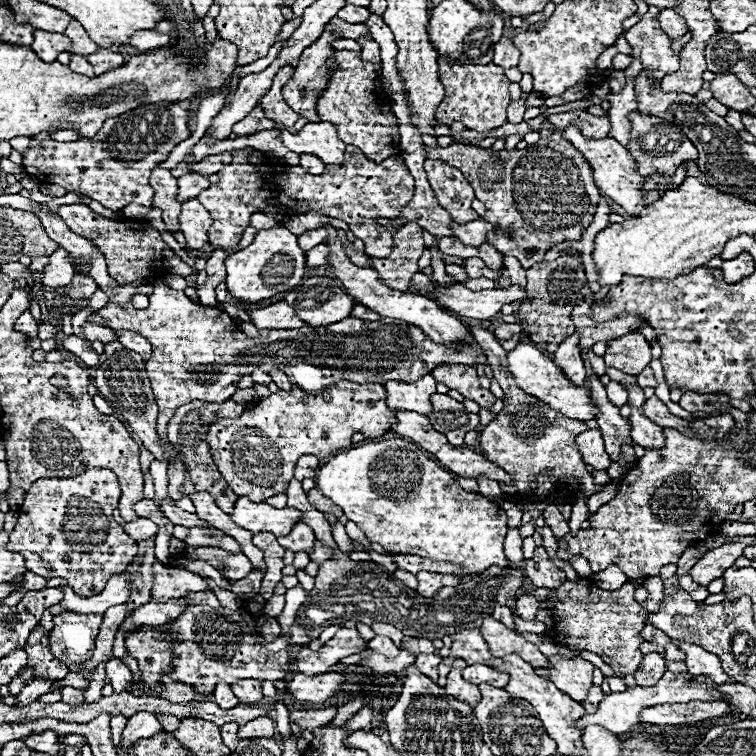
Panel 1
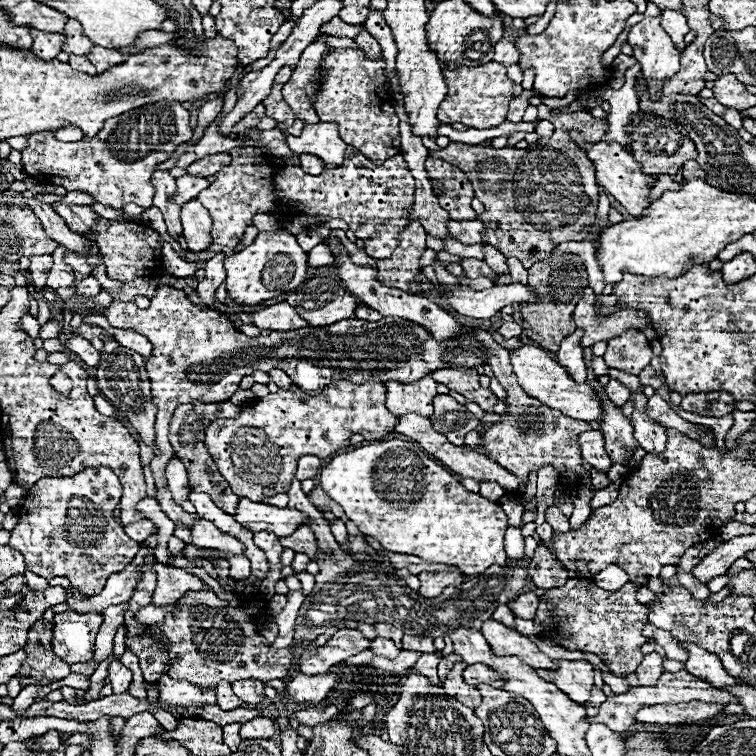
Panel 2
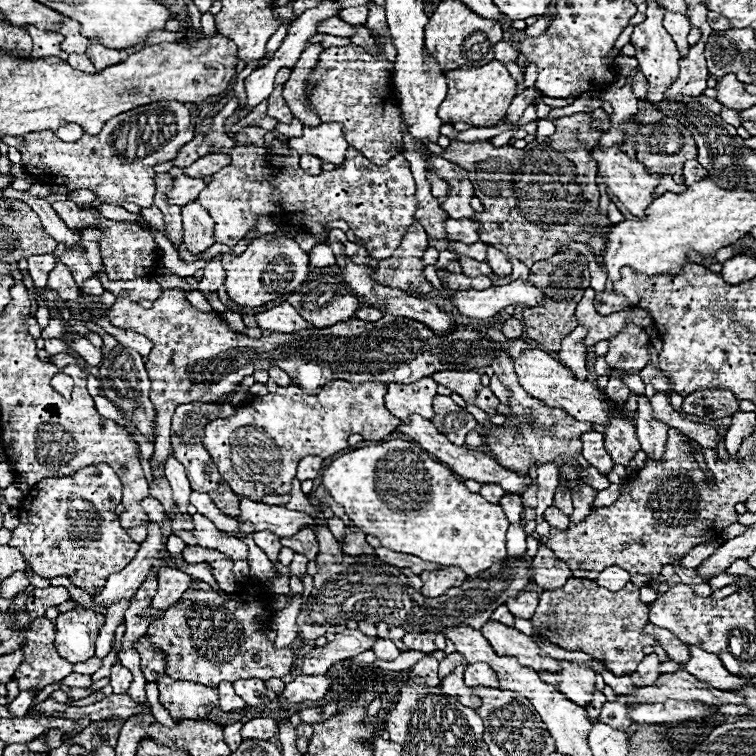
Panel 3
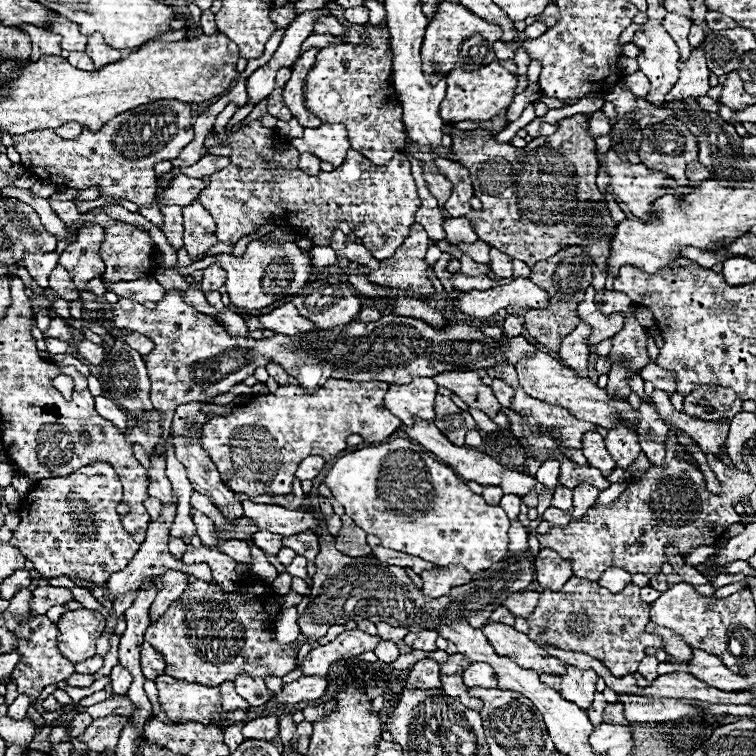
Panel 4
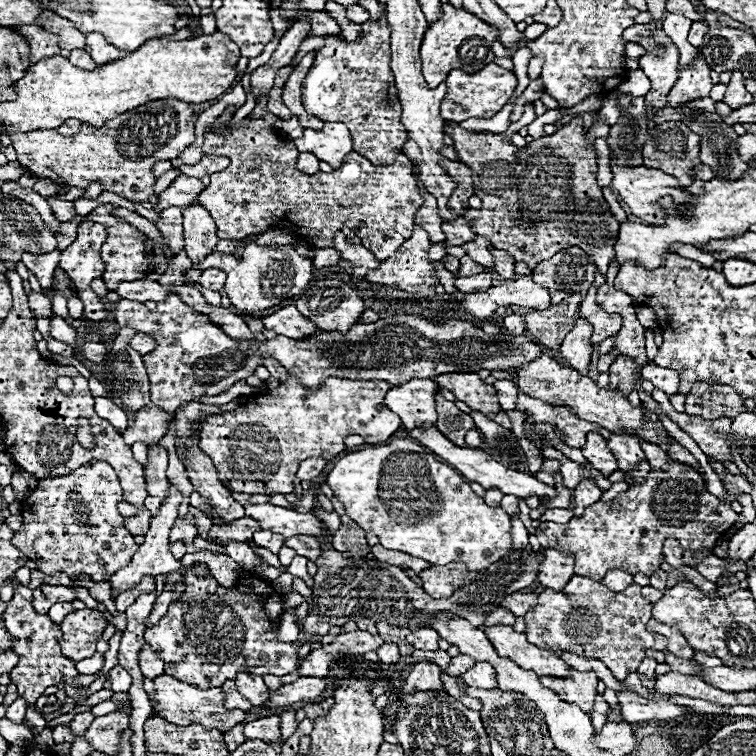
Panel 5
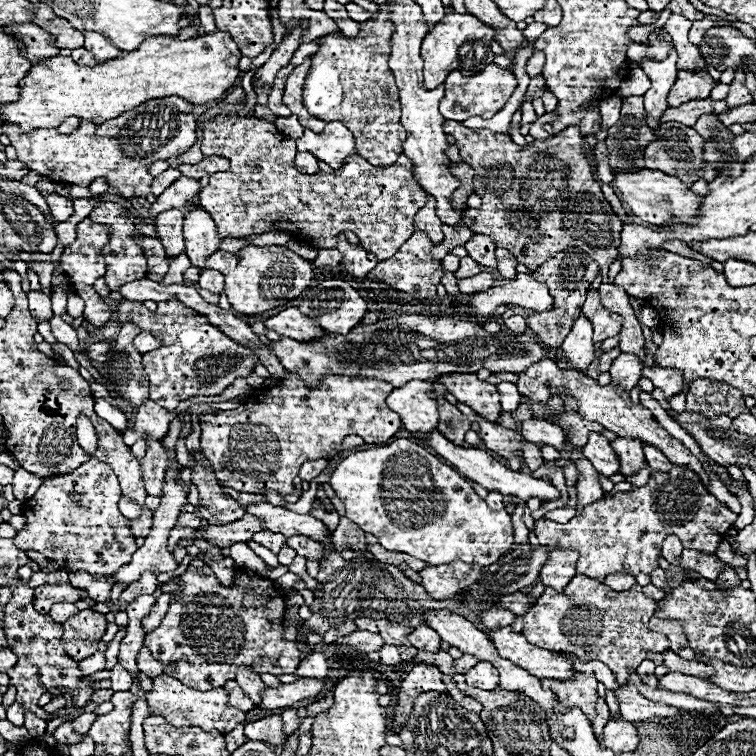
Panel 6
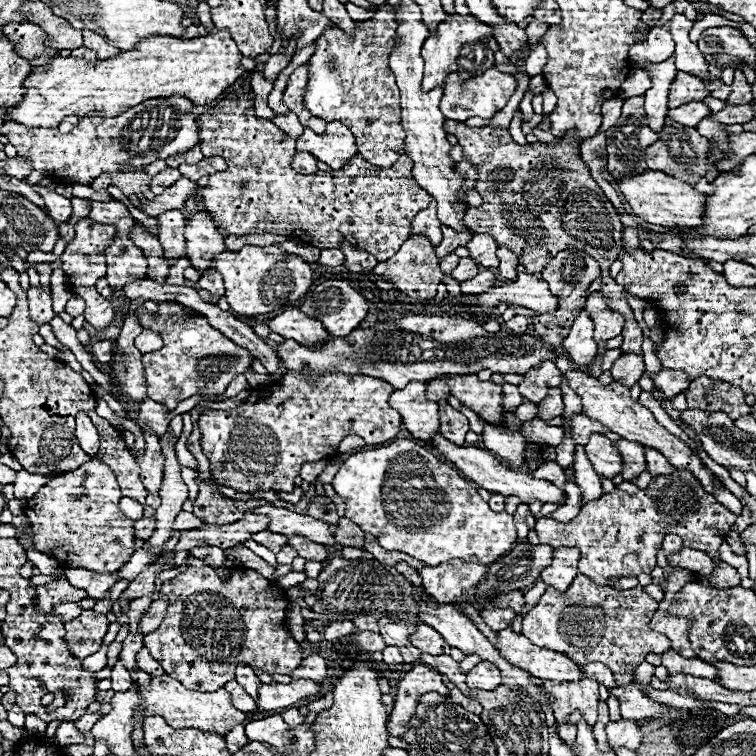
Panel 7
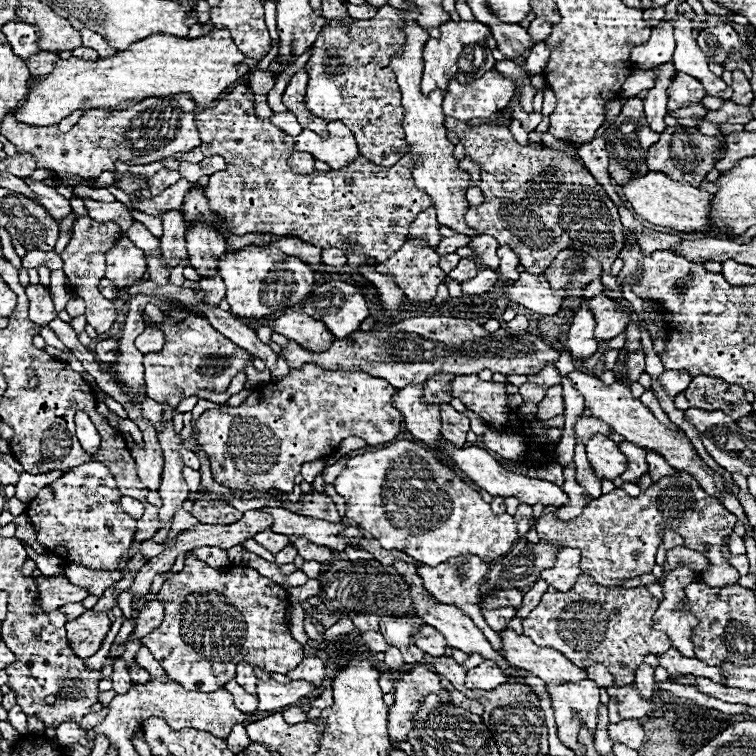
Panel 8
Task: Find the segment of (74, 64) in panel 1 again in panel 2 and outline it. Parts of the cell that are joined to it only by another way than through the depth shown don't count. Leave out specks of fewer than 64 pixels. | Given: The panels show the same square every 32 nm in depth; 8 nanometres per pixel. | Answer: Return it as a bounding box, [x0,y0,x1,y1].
[68,54,96,76]

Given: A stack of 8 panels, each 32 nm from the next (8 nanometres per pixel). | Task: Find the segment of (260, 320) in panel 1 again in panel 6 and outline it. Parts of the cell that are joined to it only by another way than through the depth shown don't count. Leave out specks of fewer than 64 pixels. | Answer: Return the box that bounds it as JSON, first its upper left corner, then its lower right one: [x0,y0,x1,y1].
[264,306,326,342]

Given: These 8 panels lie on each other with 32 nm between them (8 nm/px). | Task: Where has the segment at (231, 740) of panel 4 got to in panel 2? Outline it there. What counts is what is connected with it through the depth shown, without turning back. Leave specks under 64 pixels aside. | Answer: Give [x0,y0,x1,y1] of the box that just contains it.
[222,722,242,750]

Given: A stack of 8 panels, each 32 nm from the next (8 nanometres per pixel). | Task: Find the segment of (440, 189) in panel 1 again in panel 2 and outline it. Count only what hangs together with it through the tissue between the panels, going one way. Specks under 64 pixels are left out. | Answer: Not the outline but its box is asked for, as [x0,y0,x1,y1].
[426,158,476,220]

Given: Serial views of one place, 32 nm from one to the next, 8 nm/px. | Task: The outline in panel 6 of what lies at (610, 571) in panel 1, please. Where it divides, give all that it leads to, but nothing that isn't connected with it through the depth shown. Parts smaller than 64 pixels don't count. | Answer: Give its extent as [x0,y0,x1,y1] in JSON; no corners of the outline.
[604,574,636,592]

